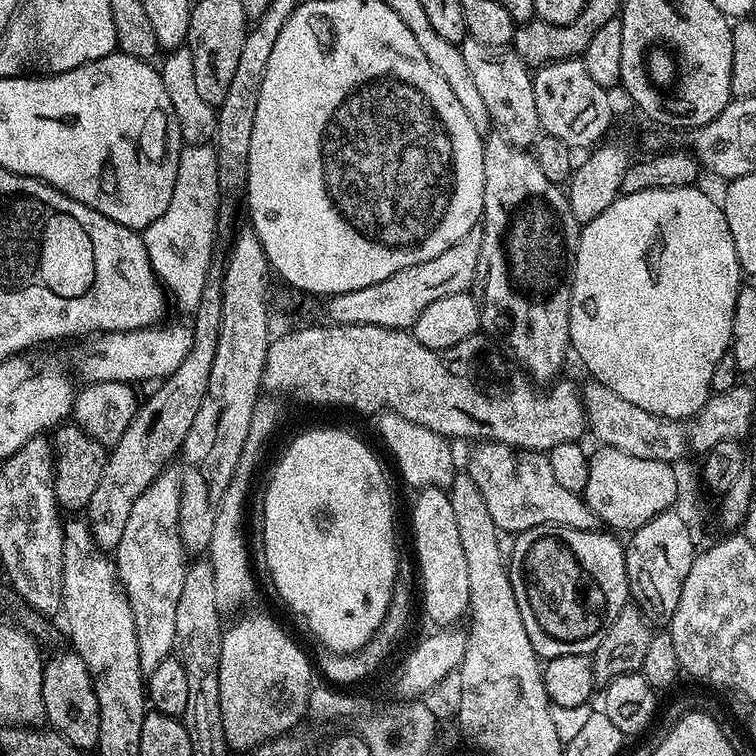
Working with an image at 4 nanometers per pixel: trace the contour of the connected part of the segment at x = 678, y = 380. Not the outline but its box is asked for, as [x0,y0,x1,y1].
[570,186,742,420]

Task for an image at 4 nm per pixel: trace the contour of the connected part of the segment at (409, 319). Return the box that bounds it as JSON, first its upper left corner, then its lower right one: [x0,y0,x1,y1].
[327,228,482,330]

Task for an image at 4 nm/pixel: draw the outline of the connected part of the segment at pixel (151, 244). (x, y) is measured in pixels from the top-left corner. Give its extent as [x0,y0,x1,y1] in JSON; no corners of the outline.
[142,145,221,312]

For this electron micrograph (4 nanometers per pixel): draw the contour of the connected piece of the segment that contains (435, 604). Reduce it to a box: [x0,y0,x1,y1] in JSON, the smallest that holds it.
[412,486,470,616]

